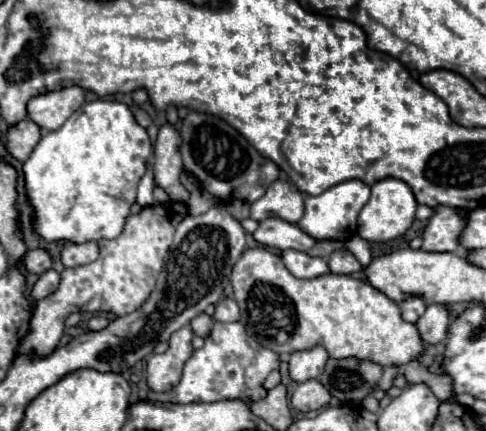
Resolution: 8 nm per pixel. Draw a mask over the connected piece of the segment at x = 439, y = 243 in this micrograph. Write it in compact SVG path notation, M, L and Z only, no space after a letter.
M436 207L434 217L424 229L424 251L452 251L460 253L458 235L464 227L464 221L458 211L452 207Z

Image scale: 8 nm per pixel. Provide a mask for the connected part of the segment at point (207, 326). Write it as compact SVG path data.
M206 313L198 315L198 317L196 317L196 319L190 323L192 331L194 331L196 335L200 335L200 337L206 337L206 335L210 333L212 325L214 325L214 321L212 321L212 317L210 317L210 315L206 315Z

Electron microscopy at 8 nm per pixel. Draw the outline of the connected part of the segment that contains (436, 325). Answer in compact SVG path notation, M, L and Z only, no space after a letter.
M428 305L426 313L418 319L416 323L420 337L424 343L428 345L436 345L442 343L448 335L448 311L444 305Z

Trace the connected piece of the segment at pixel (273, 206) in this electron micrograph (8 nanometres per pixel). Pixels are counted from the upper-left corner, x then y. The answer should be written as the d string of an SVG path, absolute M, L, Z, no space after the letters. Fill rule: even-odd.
M276 179L266 193L252 203L250 217L256 221L264 221L268 217L280 217L288 223L298 223L304 213L302 193L290 183Z

